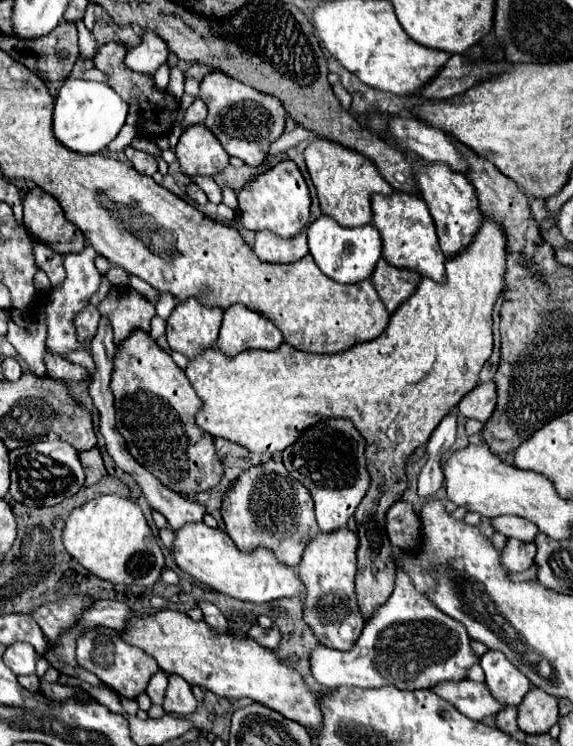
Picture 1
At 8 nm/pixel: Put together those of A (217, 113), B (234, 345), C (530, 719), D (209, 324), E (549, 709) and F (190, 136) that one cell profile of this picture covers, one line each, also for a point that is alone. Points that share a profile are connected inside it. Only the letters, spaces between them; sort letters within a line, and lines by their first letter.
A
B
C E
D
F

